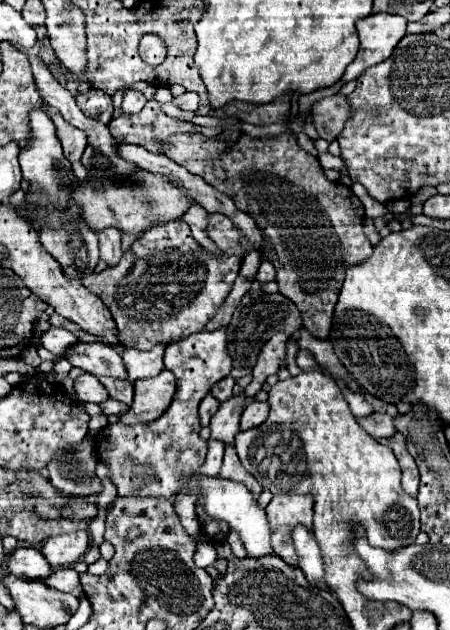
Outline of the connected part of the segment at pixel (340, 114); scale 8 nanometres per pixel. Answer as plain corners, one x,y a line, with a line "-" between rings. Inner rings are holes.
328,96
312,106
312,124
318,130
318,136
332,142
340,134
340,128
348,120
350,106
346,96

